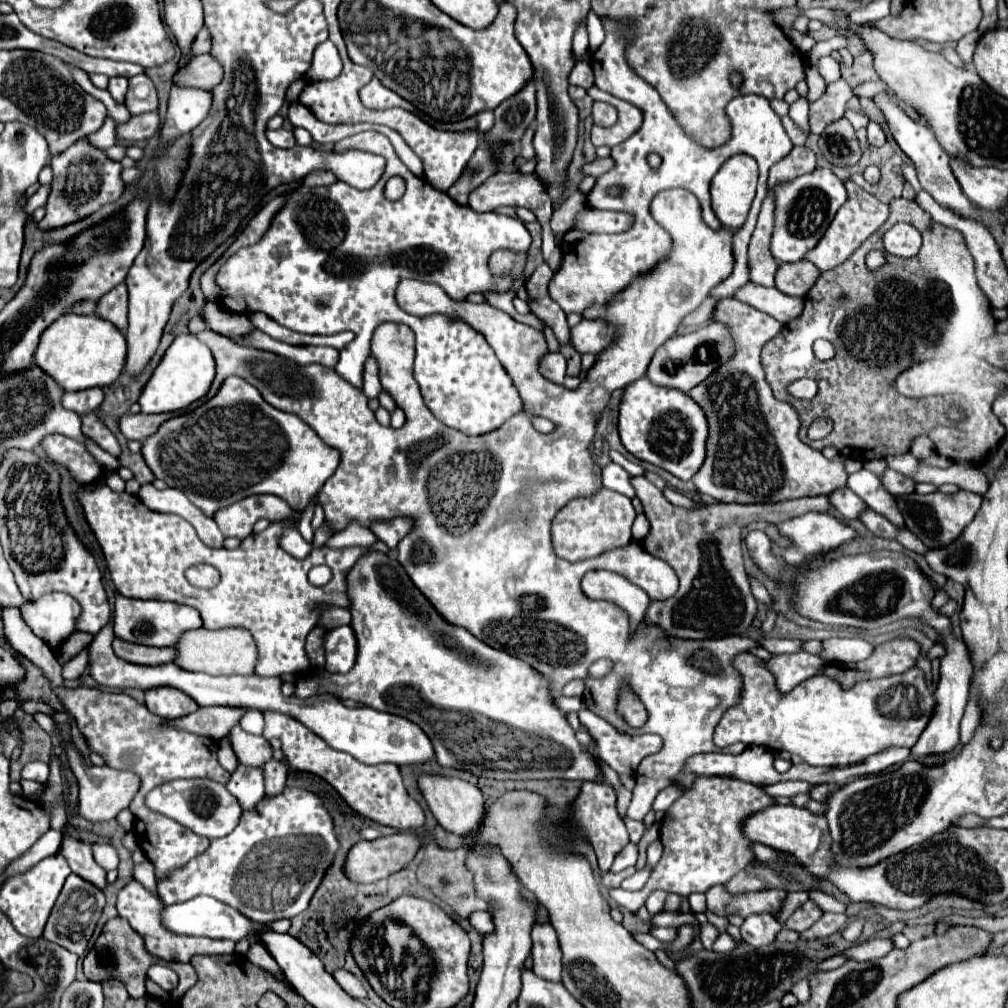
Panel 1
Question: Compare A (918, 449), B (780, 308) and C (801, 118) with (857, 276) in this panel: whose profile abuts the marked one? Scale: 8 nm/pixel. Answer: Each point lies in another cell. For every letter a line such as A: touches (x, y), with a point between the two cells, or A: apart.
A: touches (913, 440)
B: touches (799, 314)
C: apart

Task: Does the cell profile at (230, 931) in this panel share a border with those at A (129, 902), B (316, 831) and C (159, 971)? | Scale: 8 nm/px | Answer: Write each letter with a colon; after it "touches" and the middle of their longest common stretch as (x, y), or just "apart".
A: touches (189, 934)
B: touches (223, 903)
C: apart

